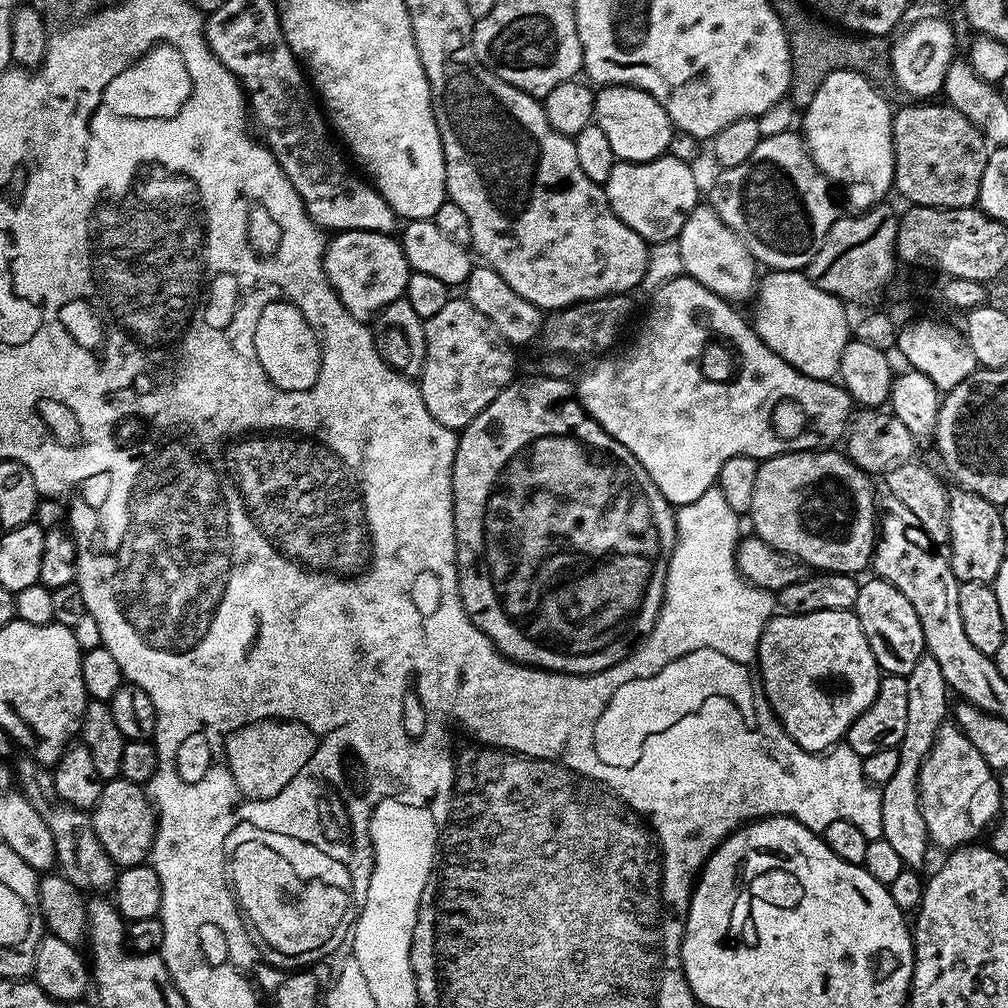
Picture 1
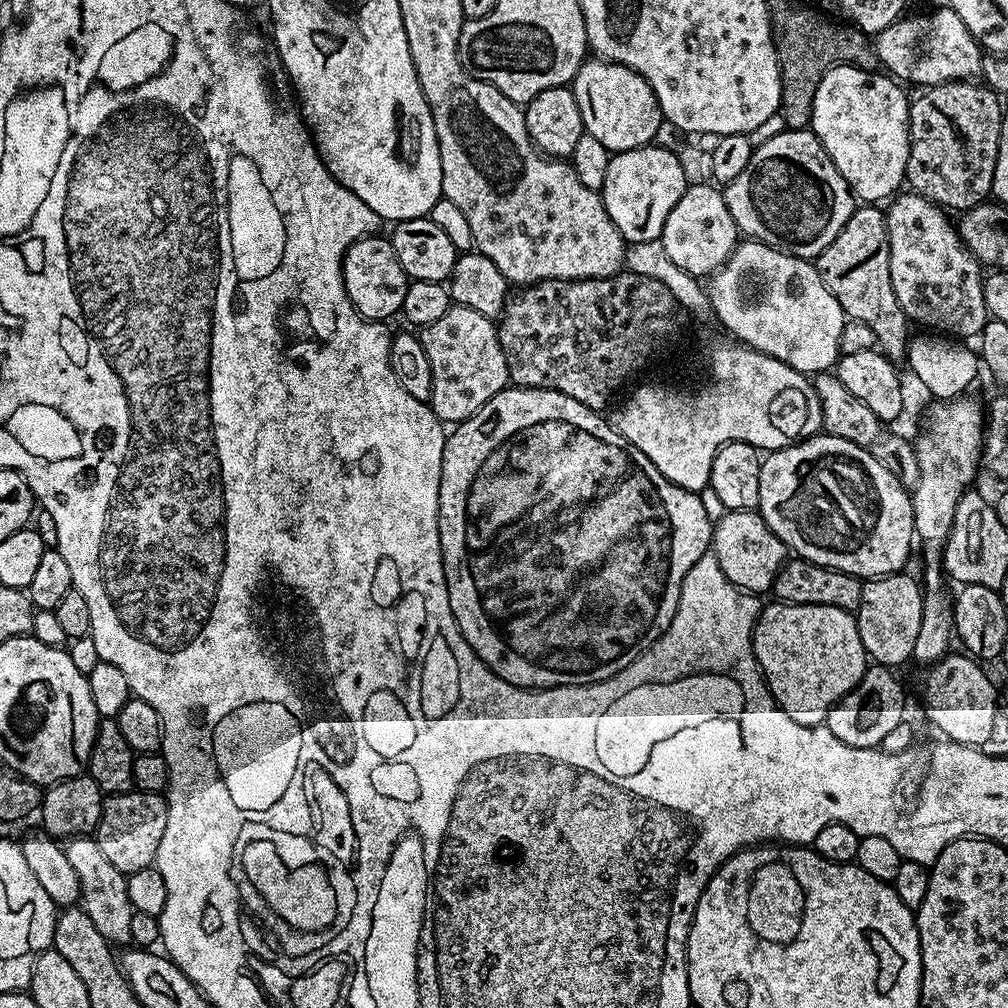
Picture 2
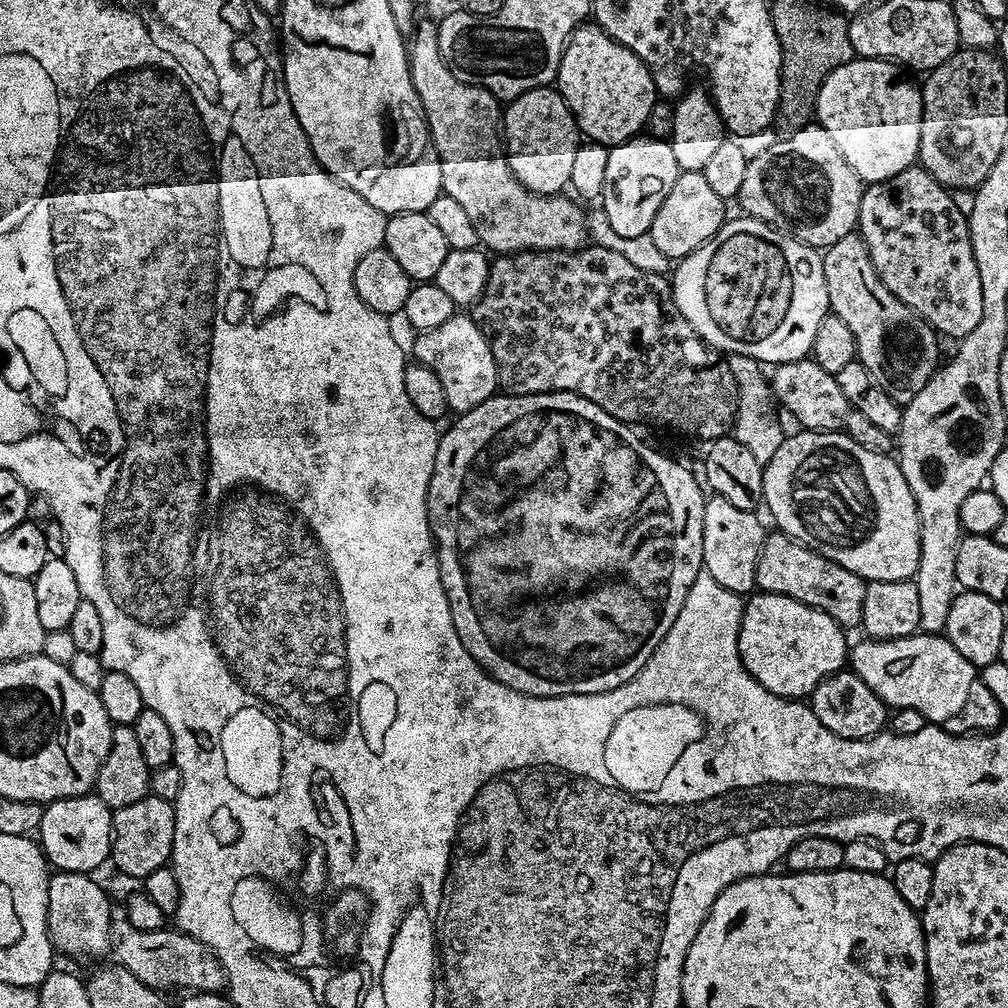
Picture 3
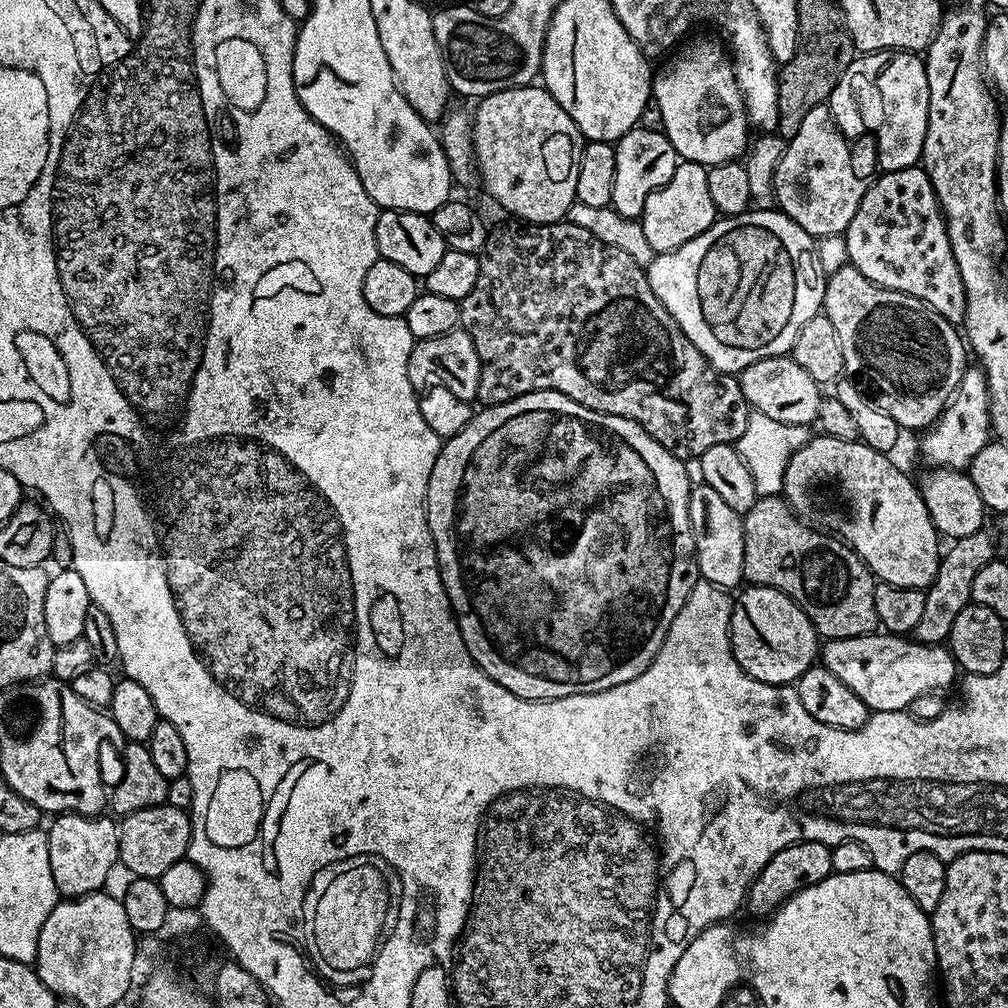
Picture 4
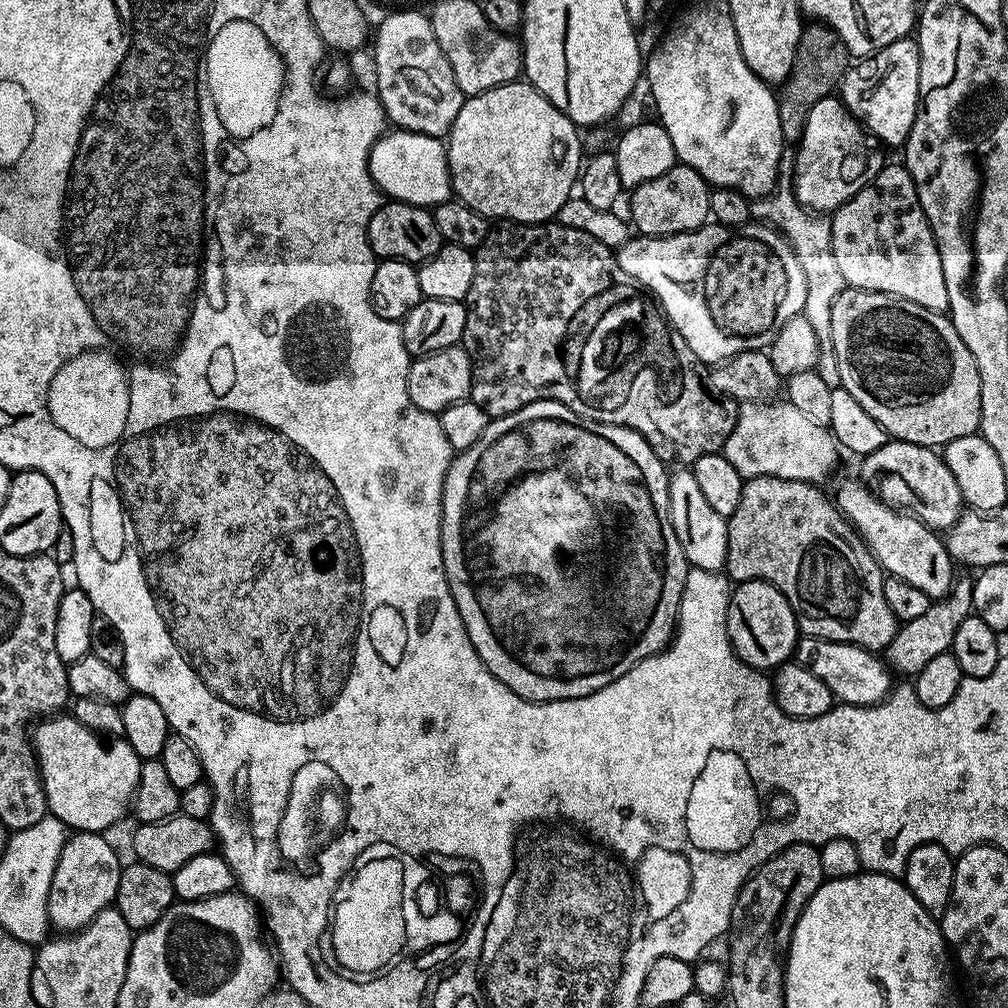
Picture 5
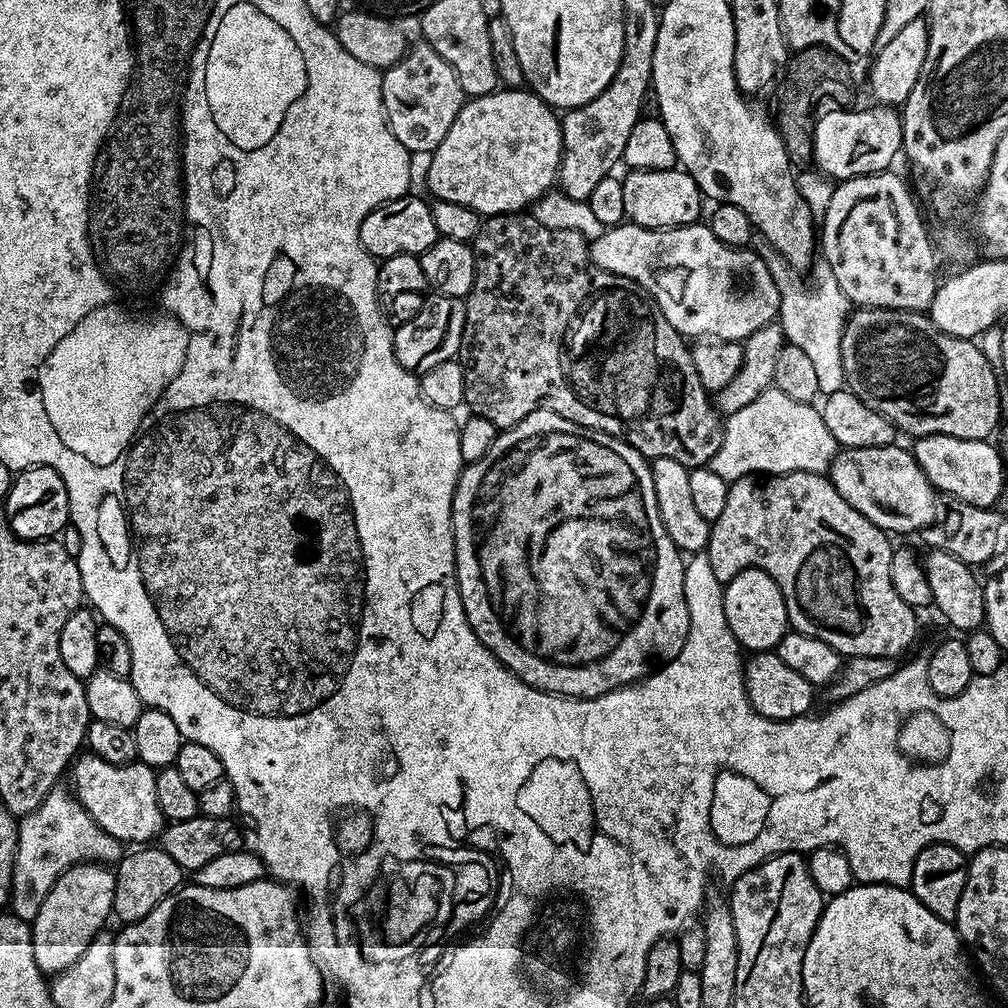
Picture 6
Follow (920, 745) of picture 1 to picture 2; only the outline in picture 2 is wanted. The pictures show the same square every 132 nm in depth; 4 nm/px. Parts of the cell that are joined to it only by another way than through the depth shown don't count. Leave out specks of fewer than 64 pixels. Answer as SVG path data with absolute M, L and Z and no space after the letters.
M965 394L954 400L942 400L933 403L933 408L928 412L928 436L915 437L914 447L918 458L918 482L911 489L912 498L912 527L915 539L924 547L924 576L922 575L922 587L924 593L924 605L922 606L922 627L918 629L918 639L914 641L912 660L915 663L931 666L944 656L949 655L951 644L954 644L954 614L952 606L954 603L951 595L944 593L944 547L948 537L952 534L952 523L956 520L956 504L969 491L972 479L976 476L976 467L979 469L984 454L984 425L986 423L985 405L971 400L971 395Z

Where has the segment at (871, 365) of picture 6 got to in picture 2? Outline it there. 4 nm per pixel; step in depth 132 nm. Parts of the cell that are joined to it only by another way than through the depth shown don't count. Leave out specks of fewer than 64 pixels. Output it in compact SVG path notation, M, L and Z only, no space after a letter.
M860 206L852 213L852 217L842 226L838 238L822 250L822 254L815 257L814 263L826 290L838 298L838 306L842 306L848 320L866 322L870 330L874 330L874 338L879 351L883 352L889 360L900 362L905 359L910 339L910 321L904 315L902 306L898 306L898 298L894 298L894 286L890 282L890 246L888 245L888 217L876 206Z

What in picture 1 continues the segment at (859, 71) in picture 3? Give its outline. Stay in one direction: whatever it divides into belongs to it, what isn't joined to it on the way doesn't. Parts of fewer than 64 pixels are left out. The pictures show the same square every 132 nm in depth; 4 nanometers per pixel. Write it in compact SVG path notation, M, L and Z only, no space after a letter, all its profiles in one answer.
M835 72L818 86L814 102L803 109L802 135L812 160L833 185L841 184L848 195L849 209L876 207L894 188L894 146L891 103L868 79L857 72Z

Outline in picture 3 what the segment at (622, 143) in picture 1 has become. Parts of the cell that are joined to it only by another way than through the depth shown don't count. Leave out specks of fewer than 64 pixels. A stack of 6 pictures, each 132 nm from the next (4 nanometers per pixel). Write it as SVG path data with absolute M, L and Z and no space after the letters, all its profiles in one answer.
M585 22L570 34L556 71L555 83L560 95L568 103L568 109L572 111L577 129L589 141L605 146L622 144L625 140L633 139L645 127L651 107L658 100L650 70L640 61L638 54L610 38L610 34L603 32L595 22Z

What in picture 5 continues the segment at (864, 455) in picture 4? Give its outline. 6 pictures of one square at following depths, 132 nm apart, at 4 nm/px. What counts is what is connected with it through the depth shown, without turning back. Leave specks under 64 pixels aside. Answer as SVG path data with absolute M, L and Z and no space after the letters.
M859 479L844 480L834 492L834 503L844 515L849 525L856 527L855 535L863 540L872 552L872 556L885 573L889 576L897 576L910 586L918 586L922 594L926 594L931 600L940 600L952 590L954 579L954 561L948 553L948 545L943 539L940 540L933 529L924 525L921 520L891 508L883 504L866 485Z

